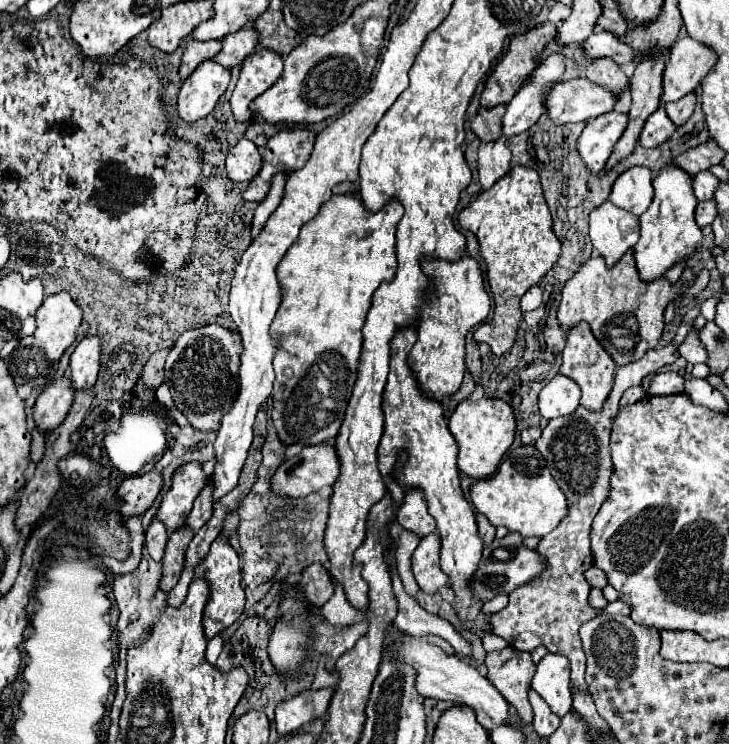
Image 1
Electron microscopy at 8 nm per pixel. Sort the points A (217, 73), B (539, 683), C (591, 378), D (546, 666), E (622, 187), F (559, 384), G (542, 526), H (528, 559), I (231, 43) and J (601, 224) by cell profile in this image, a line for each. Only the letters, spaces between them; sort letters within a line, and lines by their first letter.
A
B D
C
E
F
G
H
I
J

